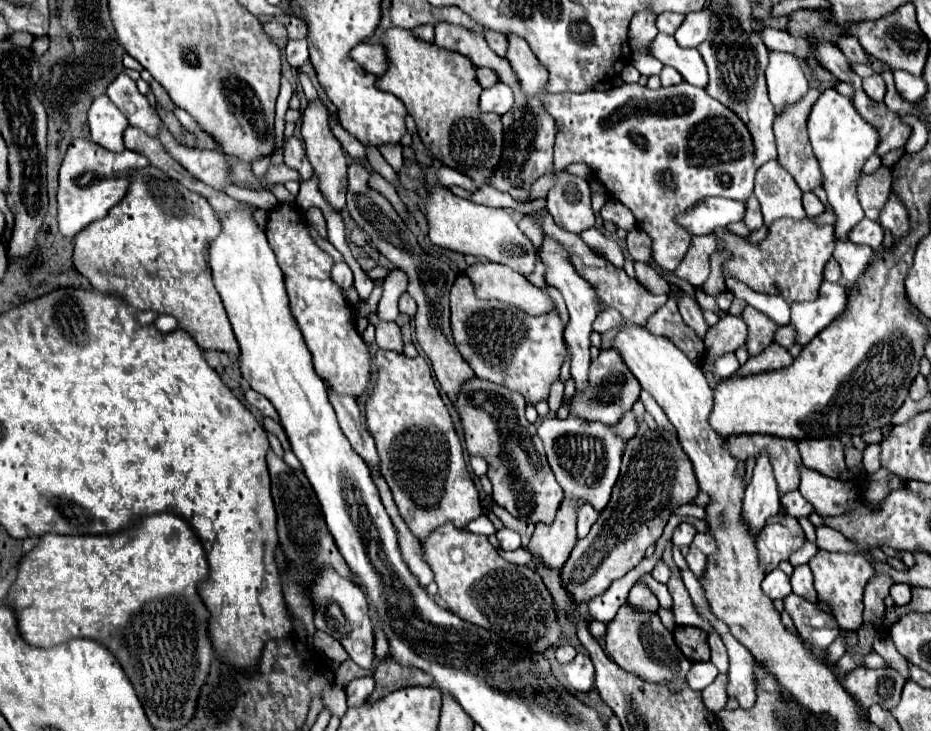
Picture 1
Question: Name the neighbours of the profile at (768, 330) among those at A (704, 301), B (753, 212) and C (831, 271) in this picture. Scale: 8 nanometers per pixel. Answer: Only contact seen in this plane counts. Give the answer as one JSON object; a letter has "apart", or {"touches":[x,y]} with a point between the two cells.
{"A":"apart","B":"apart","C":"apart"}

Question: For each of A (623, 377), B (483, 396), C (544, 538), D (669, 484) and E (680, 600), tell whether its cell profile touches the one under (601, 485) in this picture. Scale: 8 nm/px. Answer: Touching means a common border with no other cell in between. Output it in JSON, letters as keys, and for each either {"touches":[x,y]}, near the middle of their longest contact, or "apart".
{"A":{"touches":[590,421]},"B":{"touches":[548,462]},"C":{"touches":[576,496]},"D":{"touches":[617,478]},"E":"apart"}

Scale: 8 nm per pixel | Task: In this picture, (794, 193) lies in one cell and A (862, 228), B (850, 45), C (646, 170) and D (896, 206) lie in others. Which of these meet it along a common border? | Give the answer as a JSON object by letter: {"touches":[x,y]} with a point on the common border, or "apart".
{"A":"apart","B":"apart","C":{"touches":[754,180]},"D":"apart"}

